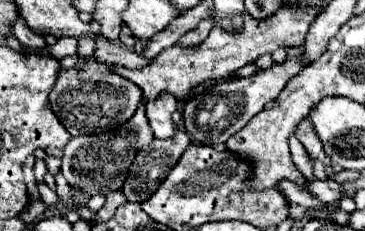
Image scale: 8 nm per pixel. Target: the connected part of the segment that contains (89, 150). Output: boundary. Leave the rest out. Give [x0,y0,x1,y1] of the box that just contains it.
[62,100,154,196]

